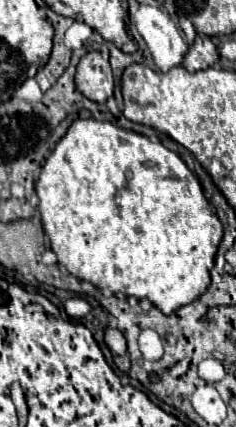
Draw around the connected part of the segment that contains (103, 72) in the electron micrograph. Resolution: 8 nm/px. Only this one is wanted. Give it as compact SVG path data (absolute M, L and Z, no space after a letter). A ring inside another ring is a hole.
M89 51L85 57L81 57L75 73L75 87L95 103L105 103L113 95L111 65L99 51Z

